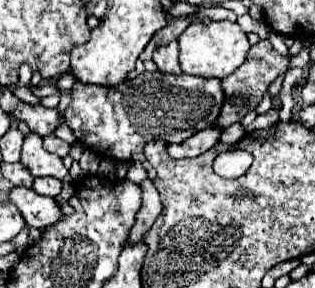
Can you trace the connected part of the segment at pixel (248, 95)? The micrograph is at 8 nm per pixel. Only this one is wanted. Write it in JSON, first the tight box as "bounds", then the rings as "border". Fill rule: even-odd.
{"bounds":[217,40,289,128],"border":[[[261,40],[257,42],[255,46],[249,48],[249,54],[247,54],[247,60],[231,74],[223,80],[223,90],[225,90],[225,104],[223,104],[223,110],[221,110],[221,116],[217,118],[217,126],[219,128],[227,128],[235,122],[239,122],[249,110],[255,110],[257,104],[261,102],[263,98],[263,92],[265,88],[281,74],[287,70],[287,64],[289,64],[289,58],[281,56],[269,40]]]}

